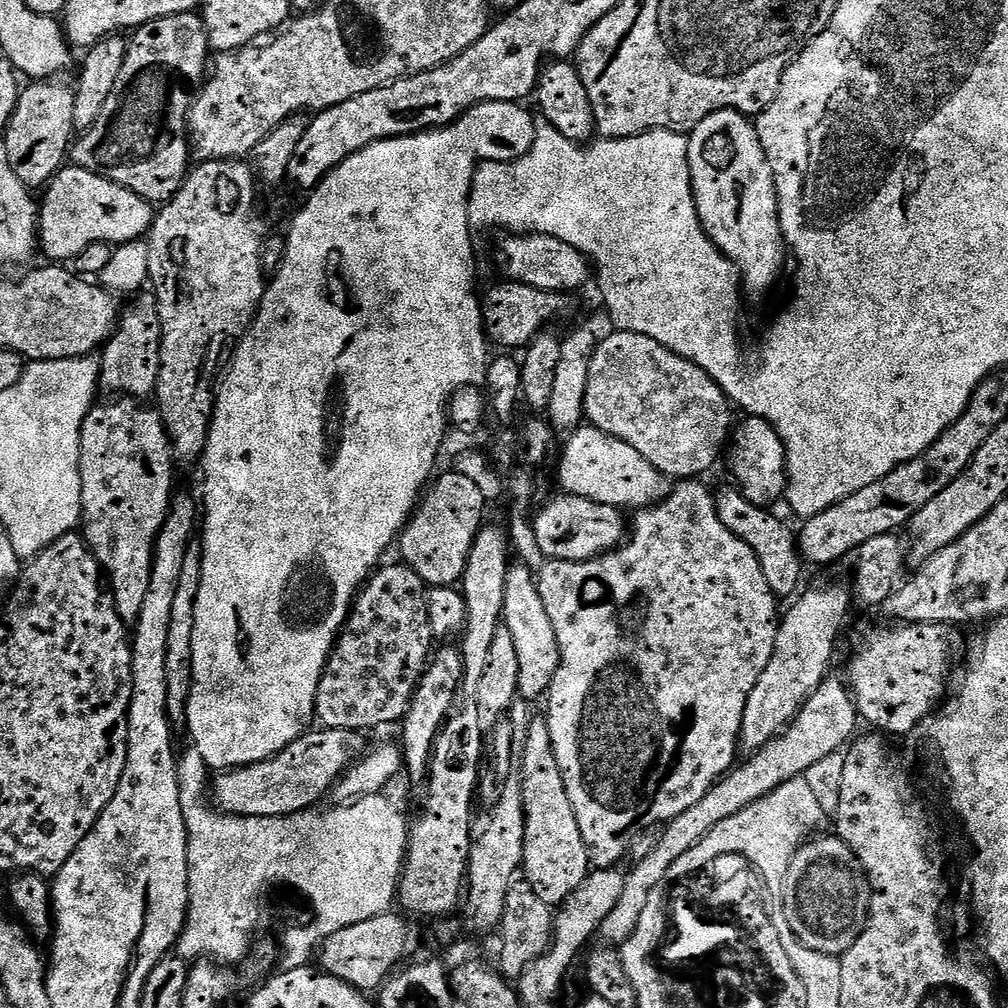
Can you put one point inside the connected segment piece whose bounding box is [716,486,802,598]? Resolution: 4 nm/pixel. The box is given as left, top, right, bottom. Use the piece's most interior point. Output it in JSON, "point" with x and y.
{"point":[775,544]}

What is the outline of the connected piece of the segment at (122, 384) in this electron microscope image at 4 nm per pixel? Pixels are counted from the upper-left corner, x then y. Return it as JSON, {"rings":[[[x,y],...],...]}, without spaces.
{"rings":[[[155,295],[143,296],[136,298],[141,300],[134,301],[129,309],[125,309],[116,333],[104,345],[99,357],[100,388],[109,388],[112,394],[123,394],[128,398],[151,397],[156,391],[160,369],[160,347],[164,341],[162,322],[156,309]]]}

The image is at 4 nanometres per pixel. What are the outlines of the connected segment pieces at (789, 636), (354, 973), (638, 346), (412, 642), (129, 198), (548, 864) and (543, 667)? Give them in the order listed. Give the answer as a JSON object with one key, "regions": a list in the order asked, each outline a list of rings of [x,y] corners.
{"regions":[[[[828,584],[825,588],[812,588],[809,592],[803,592],[799,593],[798,599],[795,601],[797,604],[785,616],[783,613],[776,629],[774,654],[770,658],[766,670],[762,670],[762,678],[758,678],[758,682],[748,699],[744,711],[744,729],[741,732],[742,748],[748,754],[759,751],[776,736],[783,736],[792,720],[803,710],[804,704],[829,675],[830,669],[828,667],[832,664],[832,651],[836,648],[840,627],[843,626],[848,611],[854,608],[853,593],[849,589],[847,592],[840,584]]],[[[396,910],[383,912],[374,918],[366,918],[366,922],[354,922],[354,926],[338,930],[338,934],[330,934],[330,938],[326,938],[320,945],[319,967],[358,989],[379,989],[401,965],[411,961],[415,957],[412,955],[419,950],[420,928],[415,923],[419,924],[415,919]]],[[[615,334],[599,341],[592,359],[588,383],[586,420],[591,427],[614,438],[630,442],[643,457],[669,478],[700,478],[716,464],[730,444],[734,432],[734,405],[719,382],[699,365],[654,342],[635,334]]],[[[403,562],[395,563],[377,567],[368,577],[368,583],[360,589],[354,611],[348,617],[324,677],[320,679],[316,716],[323,727],[345,728],[363,733],[364,728],[380,728],[383,724],[399,725],[412,706],[416,687],[420,685],[424,671],[428,669],[434,655],[434,635],[428,609],[430,588],[413,568]]],[[[87,166],[61,168],[59,174],[46,185],[44,194],[38,208],[38,244],[42,252],[52,259],[49,261],[72,262],[82,254],[82,250],[95,244],[129,244],[144,240],[152,231],[153,205],[129,188],[118,186],[99,172],[90,171]]],[[[540,718],[528,728],[528,741],[524,744],[524,774],[522,774],[524,792],[524,812],[527,816],[527,840],[524,848],[523,875],[527,883],[549,906],[563,905],[568,897],[582,886],[590,875],[590,853],[588,843],[582,836],[574,806],[570,802],[570,784],[558,766],[558,758],[552,749],[552,738],[547,719]]],[[[518,562],[509,567],[507,596],[504,599],[504,626],[510,630],[515,650],[519,655],[519,686],[523,699],[540,699],[548,692],[562,661],[562,650],[553,626],[552,616],[542,602],[539,583],[533,571]]]]}

